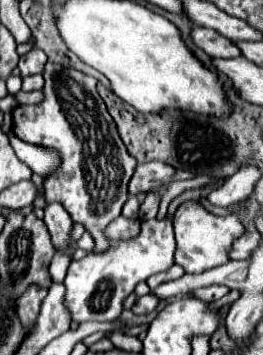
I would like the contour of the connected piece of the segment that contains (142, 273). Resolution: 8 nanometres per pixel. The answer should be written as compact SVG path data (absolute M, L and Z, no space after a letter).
M170 219L141 221L141 233L133 241L113 241L109 253L89 253L81 261L71 261L65 277L65 307L71 321L113 321L123 311L123 299L133 293L139 281L167 271L174 265L176 242Z

